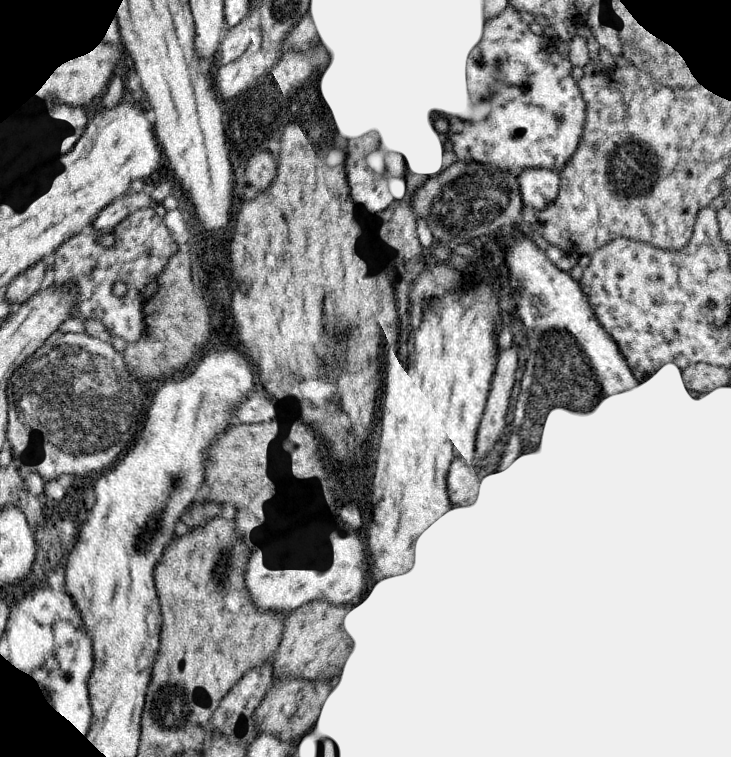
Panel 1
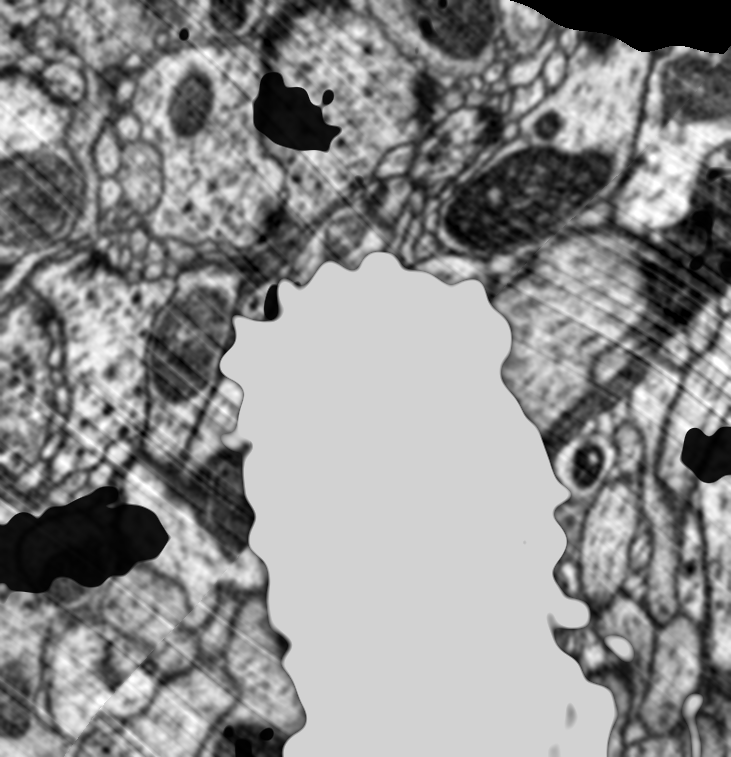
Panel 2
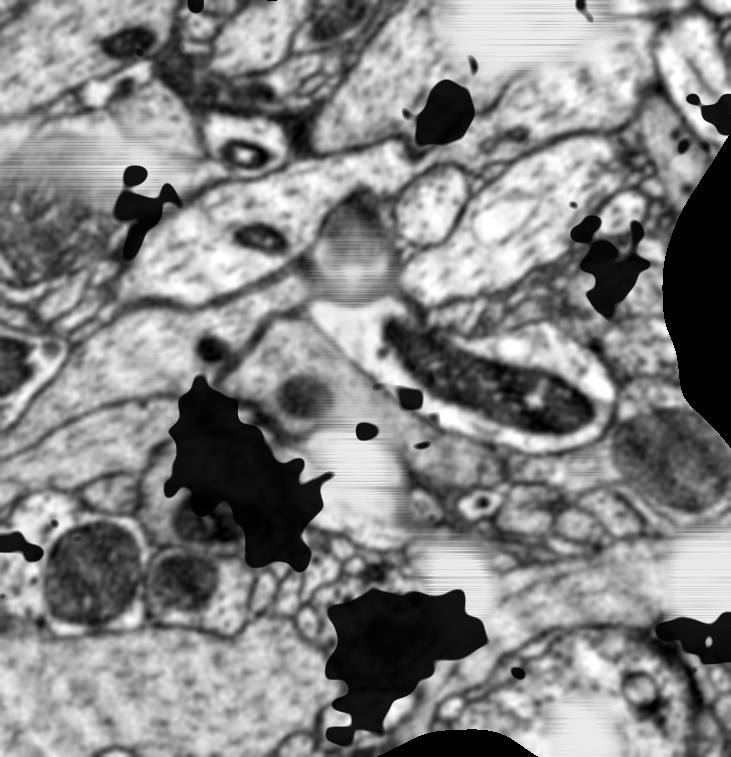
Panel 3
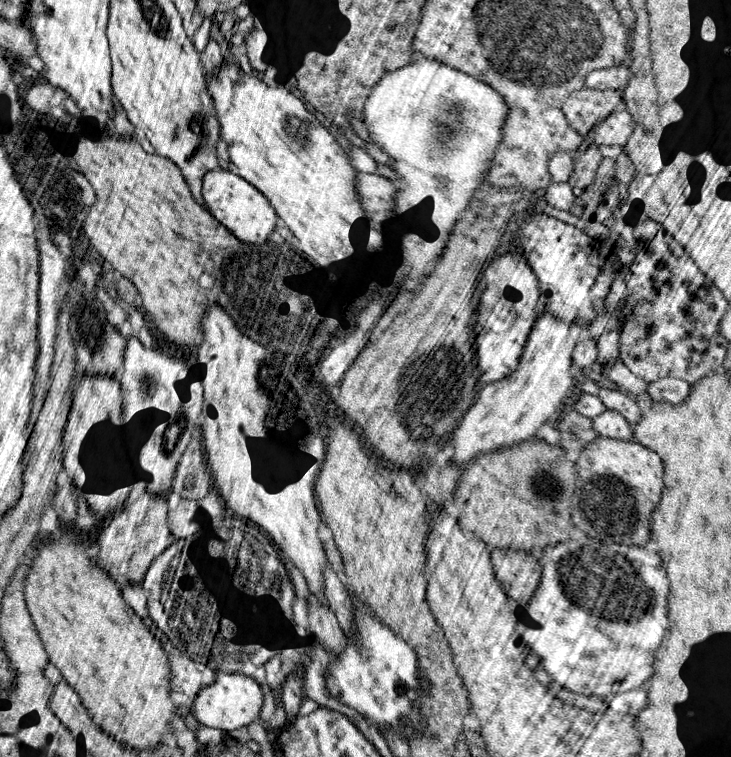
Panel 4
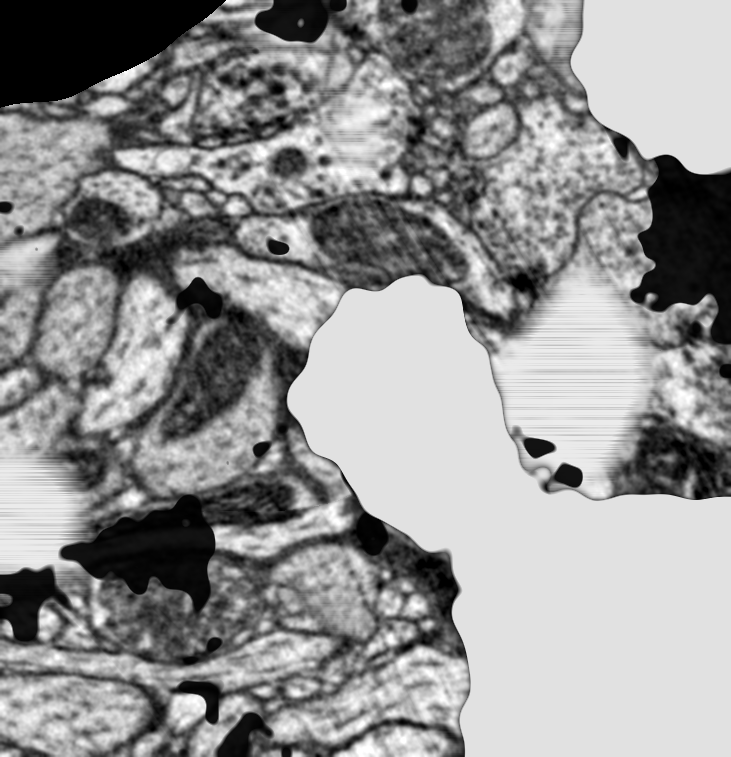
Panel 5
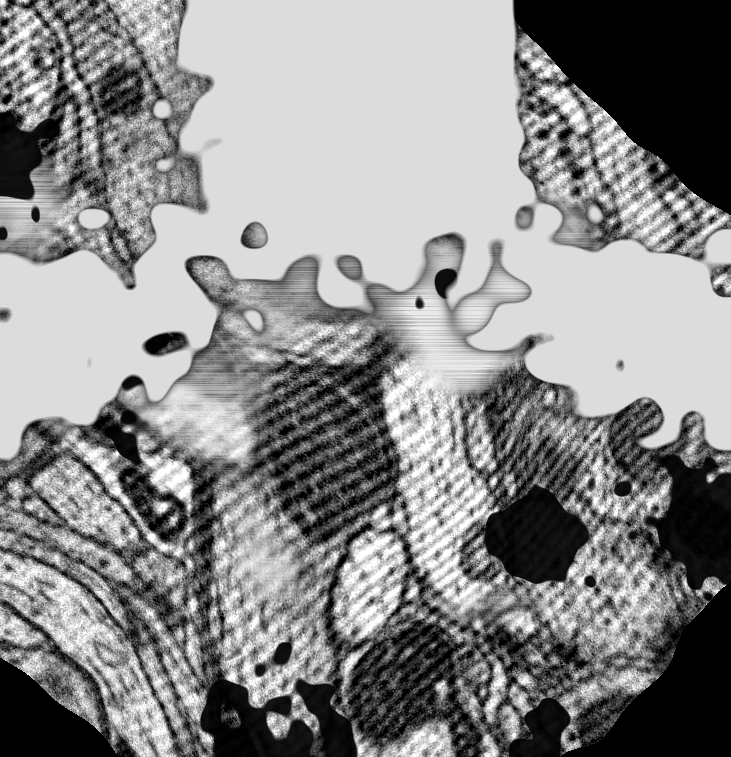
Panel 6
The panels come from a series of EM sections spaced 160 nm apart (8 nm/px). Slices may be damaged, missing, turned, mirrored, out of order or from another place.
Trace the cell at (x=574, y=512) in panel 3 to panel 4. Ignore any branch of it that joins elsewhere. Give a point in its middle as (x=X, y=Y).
(x=611, y=132)

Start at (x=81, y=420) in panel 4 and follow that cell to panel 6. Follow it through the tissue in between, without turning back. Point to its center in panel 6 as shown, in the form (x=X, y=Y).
(x=66, y=486)

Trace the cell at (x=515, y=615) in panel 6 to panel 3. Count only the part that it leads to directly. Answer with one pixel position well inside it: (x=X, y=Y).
(x=620, y=216)

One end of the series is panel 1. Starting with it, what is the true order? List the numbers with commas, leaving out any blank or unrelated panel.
1, 5, 2, 6, 4, 3

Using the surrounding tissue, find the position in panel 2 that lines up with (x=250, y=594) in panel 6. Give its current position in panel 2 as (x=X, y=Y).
(x=567, y=354)

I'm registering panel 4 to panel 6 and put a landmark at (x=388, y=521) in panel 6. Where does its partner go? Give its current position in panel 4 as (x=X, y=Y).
(x=273, y=232)

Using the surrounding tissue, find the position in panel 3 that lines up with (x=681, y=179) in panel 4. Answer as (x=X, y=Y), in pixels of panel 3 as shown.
(x=521, y=606)

